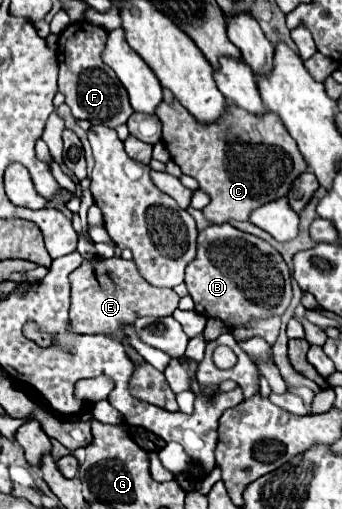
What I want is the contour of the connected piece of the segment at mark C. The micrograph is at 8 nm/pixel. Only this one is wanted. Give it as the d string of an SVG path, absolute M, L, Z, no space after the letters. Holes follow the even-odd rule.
M175 100L173 104L161 102L155 114L163 124L163 144L169 150L171 160L183 174L193 176L199 182L199 188L211 198L211 202L203 208L203 216L211 224L249 220L251 210L287 196L293 180L307 170L295 140L273 112L255 116L243 108L231 106L219 122L199 124ZM251 146L257 148L257 156L241 156L243 152L247 154L247 148Z

